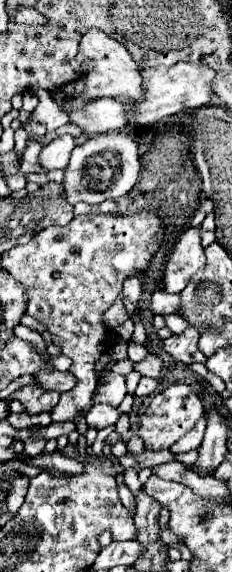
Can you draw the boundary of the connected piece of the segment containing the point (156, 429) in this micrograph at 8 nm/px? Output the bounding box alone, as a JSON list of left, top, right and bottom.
[136,384,206,452]

